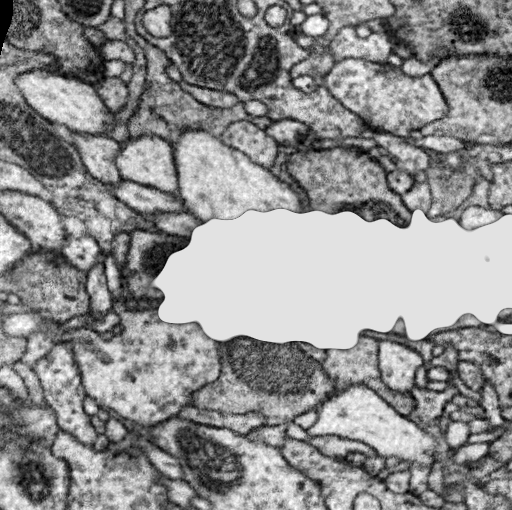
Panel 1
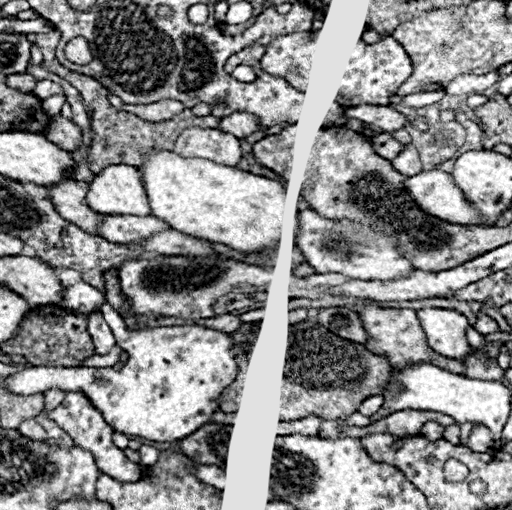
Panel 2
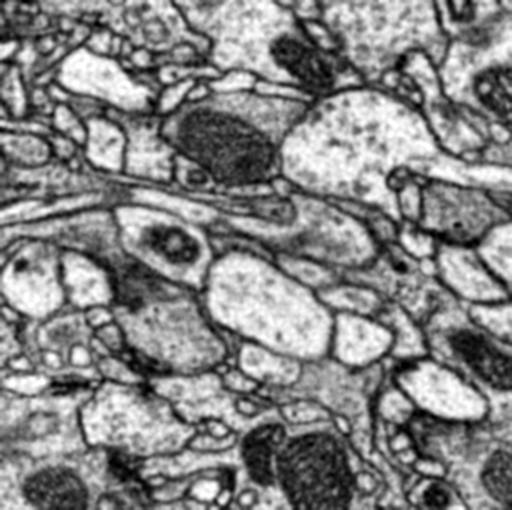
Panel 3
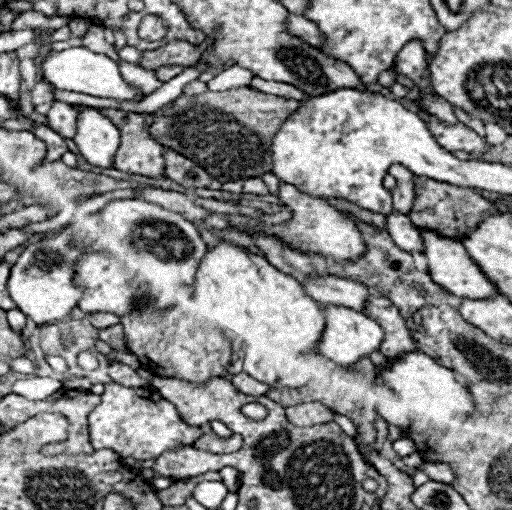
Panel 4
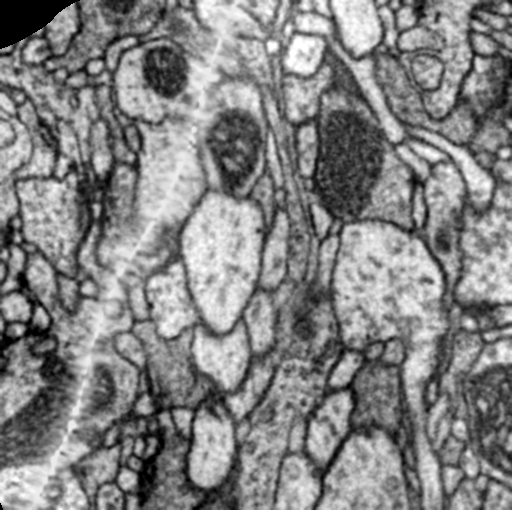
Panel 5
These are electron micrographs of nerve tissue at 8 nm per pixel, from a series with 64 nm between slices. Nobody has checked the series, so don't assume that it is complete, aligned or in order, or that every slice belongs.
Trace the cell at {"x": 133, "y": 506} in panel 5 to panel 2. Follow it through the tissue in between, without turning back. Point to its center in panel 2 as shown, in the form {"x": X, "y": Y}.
{"x": 22, "y": 82}

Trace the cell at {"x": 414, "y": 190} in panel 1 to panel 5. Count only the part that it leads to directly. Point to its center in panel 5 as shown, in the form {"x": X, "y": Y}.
{"x": 131, "y": 139}

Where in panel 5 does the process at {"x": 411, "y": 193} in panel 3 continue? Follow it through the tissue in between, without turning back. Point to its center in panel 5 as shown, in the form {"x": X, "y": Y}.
{"x": 394, "y": 351}

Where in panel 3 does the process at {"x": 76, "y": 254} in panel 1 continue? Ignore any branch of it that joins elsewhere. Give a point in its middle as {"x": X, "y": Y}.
{"x": 415, "y": 242}

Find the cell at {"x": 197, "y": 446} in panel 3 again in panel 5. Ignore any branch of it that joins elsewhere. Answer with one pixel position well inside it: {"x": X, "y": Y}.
{"x": 69, "y": 288}

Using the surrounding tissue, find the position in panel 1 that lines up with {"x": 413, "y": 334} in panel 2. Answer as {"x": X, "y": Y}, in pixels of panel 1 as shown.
{"x": 370, "y": 364}

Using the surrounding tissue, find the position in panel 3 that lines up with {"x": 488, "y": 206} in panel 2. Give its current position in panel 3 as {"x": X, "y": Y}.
{"x": 34, "y": 259}

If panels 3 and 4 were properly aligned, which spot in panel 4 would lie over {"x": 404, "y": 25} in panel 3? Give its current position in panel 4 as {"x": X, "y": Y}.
{"x": 398, "y": 22}

